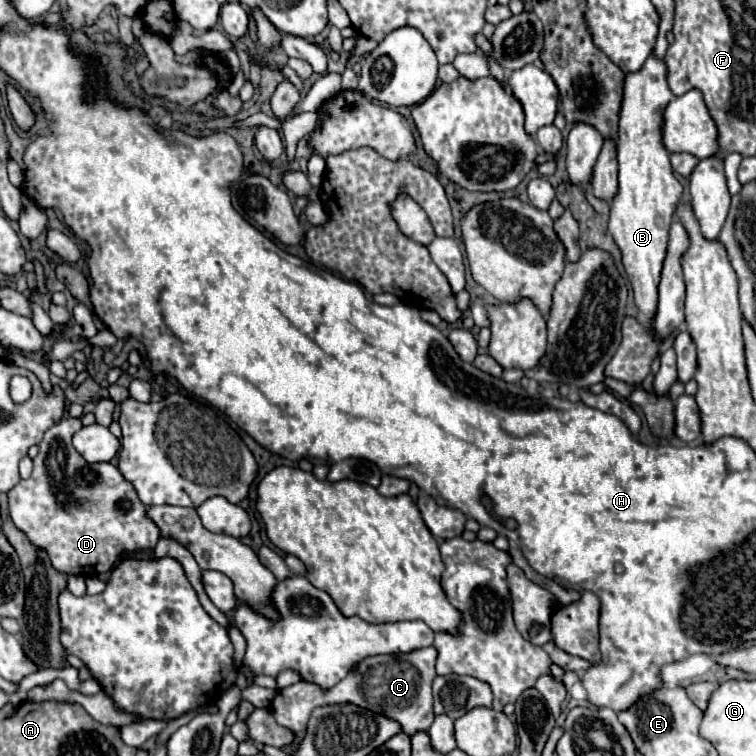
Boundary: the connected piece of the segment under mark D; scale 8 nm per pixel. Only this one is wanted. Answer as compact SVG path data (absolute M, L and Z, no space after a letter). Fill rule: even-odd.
M64 416L60 422L50 426L44 434L44 440L40 442L40 452L34 458L34 472L28 480L20 480L10 492L8 492L8 502L10 502L10 518L16 524L20 532L26 534L26 538L36 546L42 548L48 556L52 566L62 572L62 574L78 574L78 576L96 576L100 572L110 572L118 564L118 558L130 554L130 552L146 552L150 554L160 540L160 532L154 522L146 518L146 506L138 500L136 490L130 482L124 480L124 476L118 472L116 466L110 462L100 462L100 464L90 464L86 462L72 446L70 438L76 430L82 428L80 418L70 418ZM52 450L64 450L66 456L66 494L68 500L72 498L74 504L60 504L56 500L56 490L52 488L52 478L46 468L46 458Z

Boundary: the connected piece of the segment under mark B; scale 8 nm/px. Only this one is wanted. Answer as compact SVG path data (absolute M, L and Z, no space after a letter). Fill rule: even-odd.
M650 56L640 72L628 74L618 128L618 194L610 204L608 232L622 252L624 272L632 284L634 304L646 324L654 322L658 308L658 284L668 246L668 230L682 198L682 184L676 180L668 152L662 144L662 112L674 98L666 84L664 60Z

